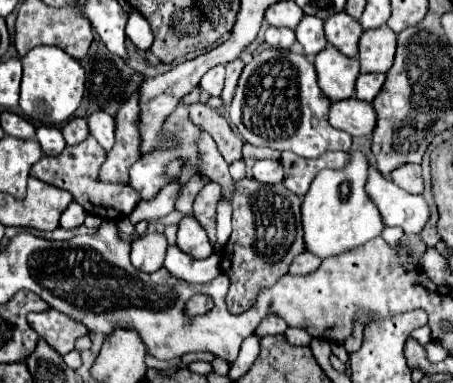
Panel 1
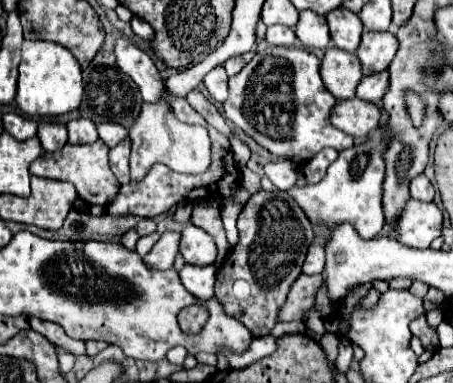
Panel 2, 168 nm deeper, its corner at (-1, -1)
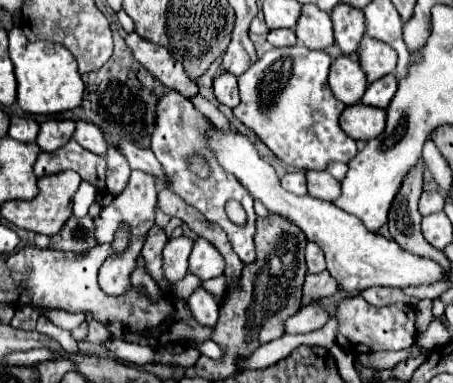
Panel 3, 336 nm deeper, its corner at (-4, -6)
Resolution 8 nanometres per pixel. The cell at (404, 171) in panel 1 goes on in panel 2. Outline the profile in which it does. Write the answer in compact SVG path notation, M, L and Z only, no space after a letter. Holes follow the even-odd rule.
M419 175L417 179L413 179L409 189L411 189L411 197L417 201L433 201L435 197L435 187L425 175Z

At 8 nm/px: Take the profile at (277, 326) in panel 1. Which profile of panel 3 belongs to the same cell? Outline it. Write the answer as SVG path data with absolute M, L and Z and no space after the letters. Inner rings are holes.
M326 270L320 274L308 274L302 290L302 304L310 304L312 300L332 296L334 292L336 292L336 280Z

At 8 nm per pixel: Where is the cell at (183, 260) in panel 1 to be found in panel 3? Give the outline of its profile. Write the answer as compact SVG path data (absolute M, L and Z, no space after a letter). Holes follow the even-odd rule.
M202 284L188 298L188 306L190 306L194 318L200 324L210 326L210 328L216 324L216 320L218 320L218 302Z

